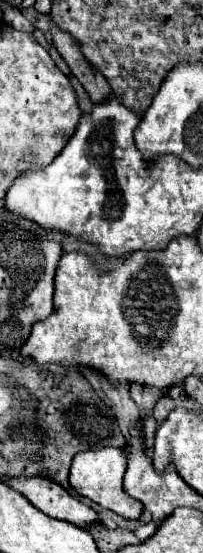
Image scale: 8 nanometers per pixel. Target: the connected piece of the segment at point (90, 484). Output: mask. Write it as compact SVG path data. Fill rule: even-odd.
M104 447L104 449L98 449L98 451L80 453L72 459L70 485L78 495L92 499L94 503L98 503L106 509L112 509L126 519L140 519L140 515L144 511L144 505L138 499L132 499L124 491L124 487L122 487L124 473L126 473L126 451L116 449L116 447Z

